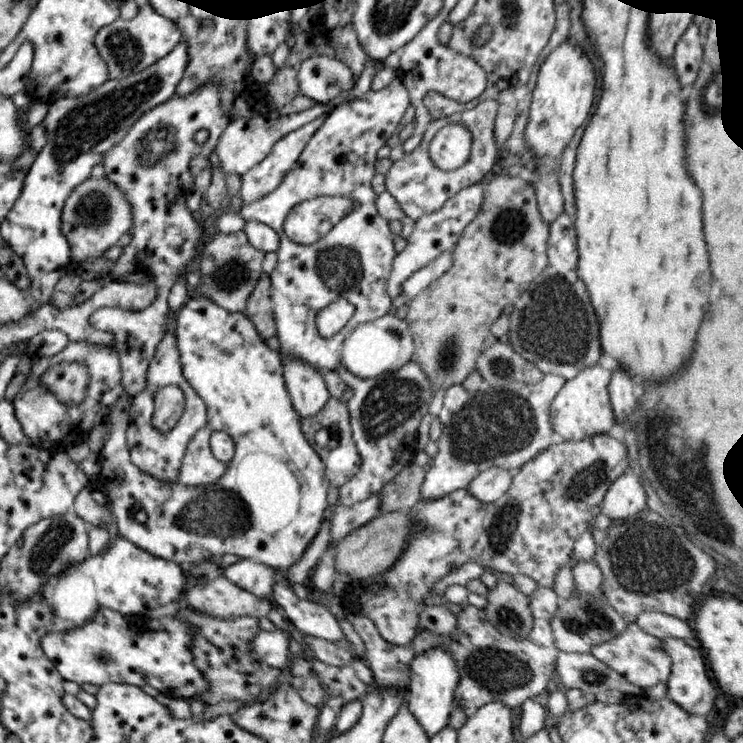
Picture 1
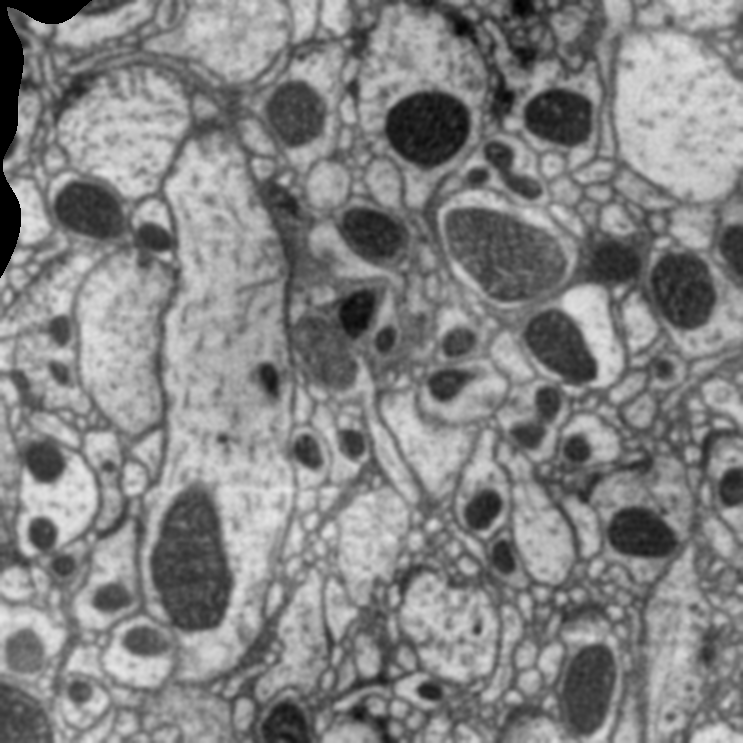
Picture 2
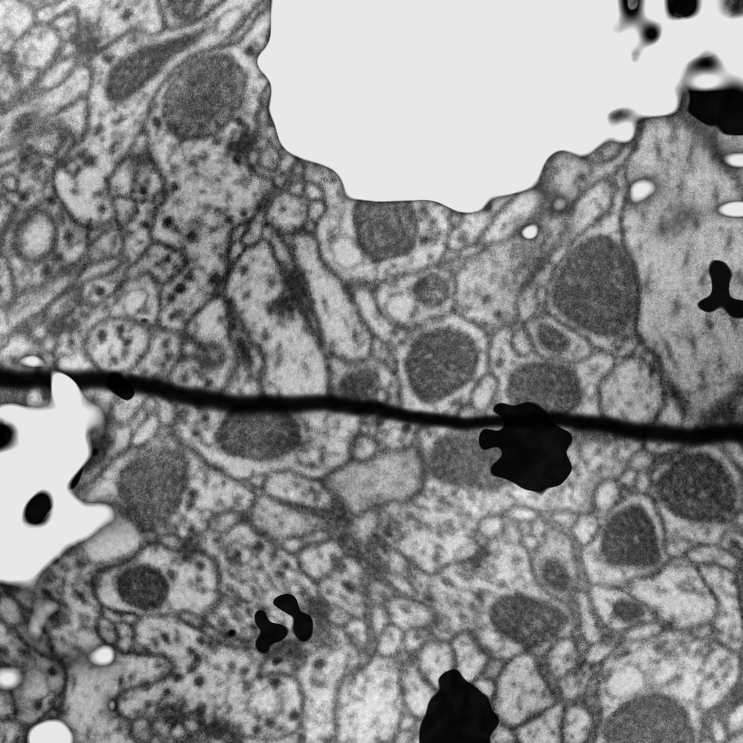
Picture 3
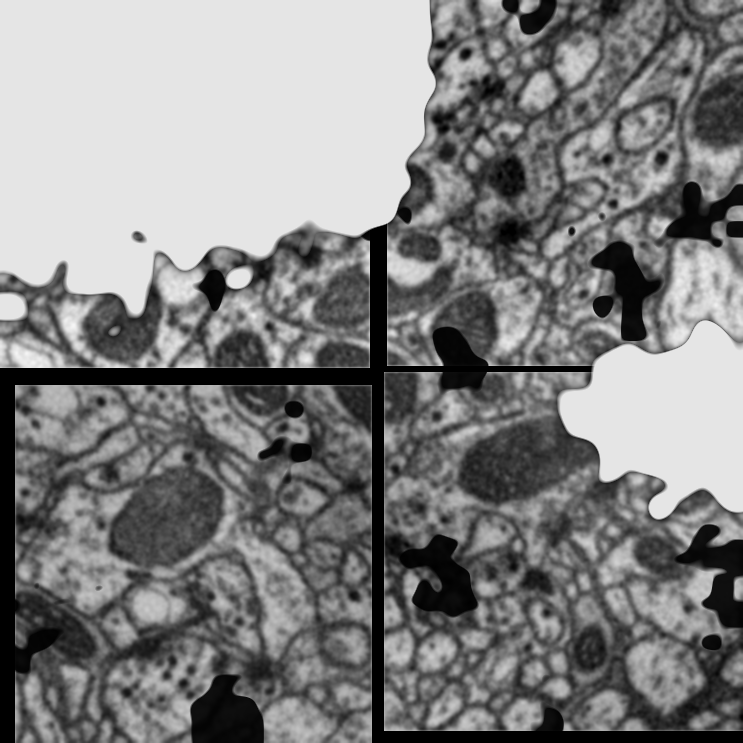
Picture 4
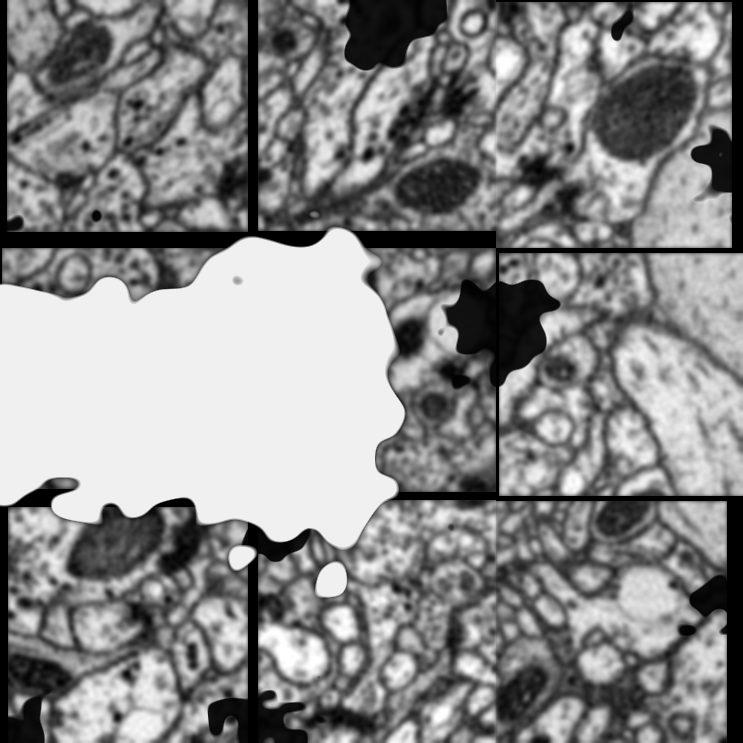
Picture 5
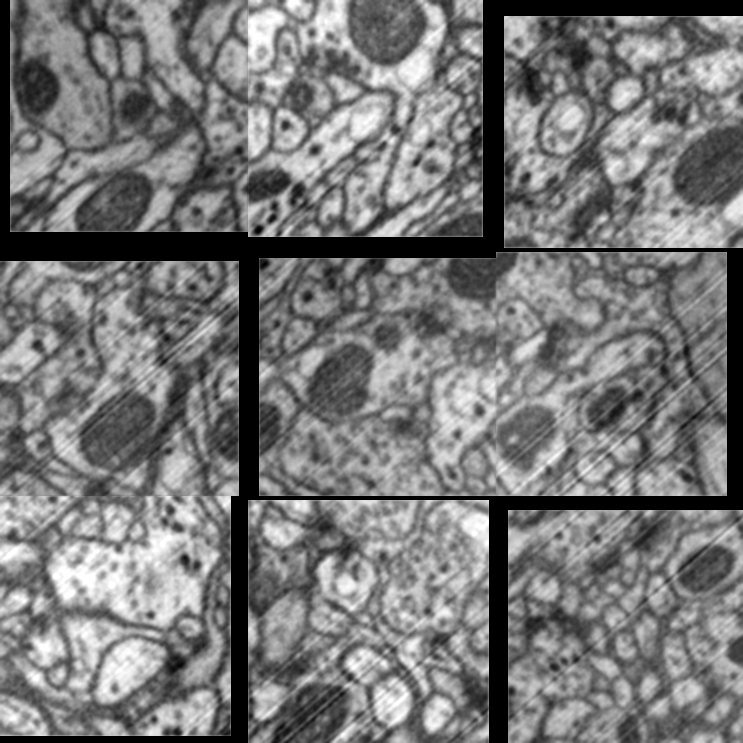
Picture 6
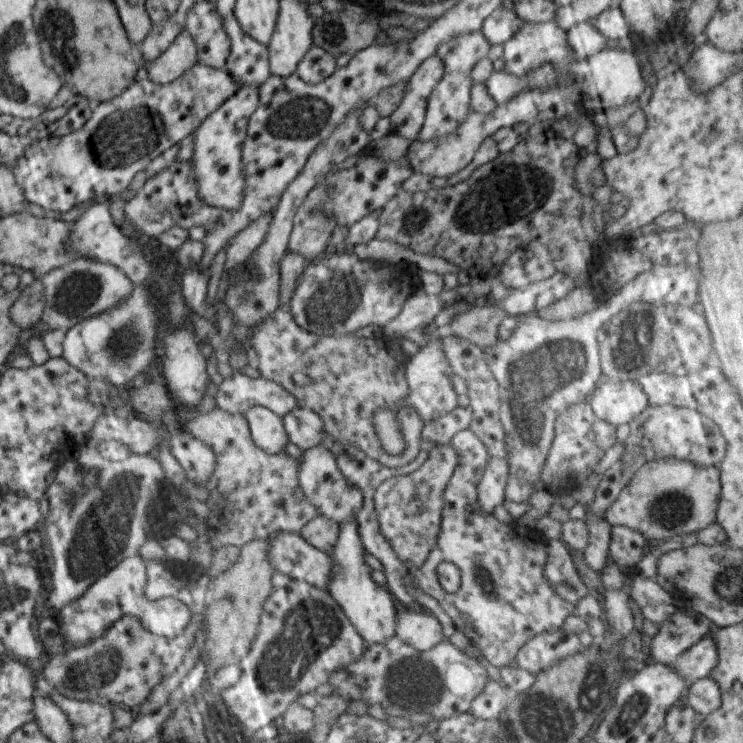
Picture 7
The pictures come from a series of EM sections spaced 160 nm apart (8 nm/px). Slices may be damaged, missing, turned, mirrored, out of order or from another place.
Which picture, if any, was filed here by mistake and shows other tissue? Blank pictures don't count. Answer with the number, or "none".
2

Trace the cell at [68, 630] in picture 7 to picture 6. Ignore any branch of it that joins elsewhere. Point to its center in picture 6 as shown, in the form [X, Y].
[130, 665]

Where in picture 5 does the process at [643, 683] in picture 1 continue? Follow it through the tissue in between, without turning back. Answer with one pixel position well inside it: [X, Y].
[643, 612]

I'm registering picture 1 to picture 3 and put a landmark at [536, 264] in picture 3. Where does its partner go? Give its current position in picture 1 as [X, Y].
[492, 299]

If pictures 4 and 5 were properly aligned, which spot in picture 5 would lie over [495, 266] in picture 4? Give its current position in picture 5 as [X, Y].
[437, 275]

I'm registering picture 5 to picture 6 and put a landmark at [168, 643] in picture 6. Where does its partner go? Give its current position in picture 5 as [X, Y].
[131, 600]

